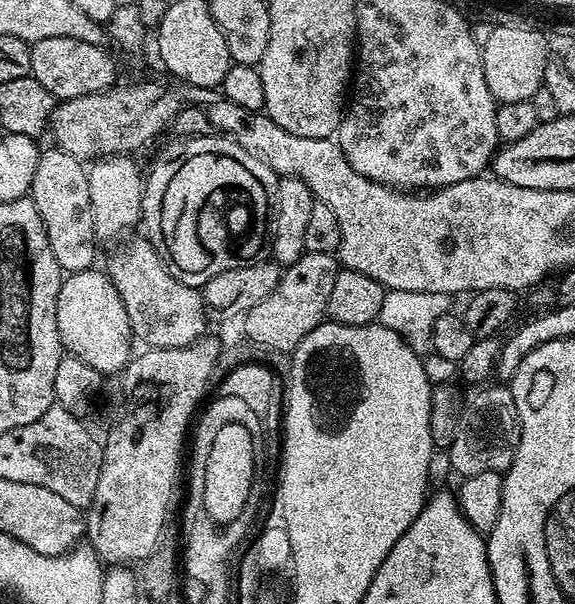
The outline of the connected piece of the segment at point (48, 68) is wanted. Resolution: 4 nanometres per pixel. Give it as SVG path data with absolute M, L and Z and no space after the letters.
M39 39L31 45L31 76L43 83L58 102L79 99L79 95L101 93L118 80L117 65L105 48L104 44L85 43L83 39Z

